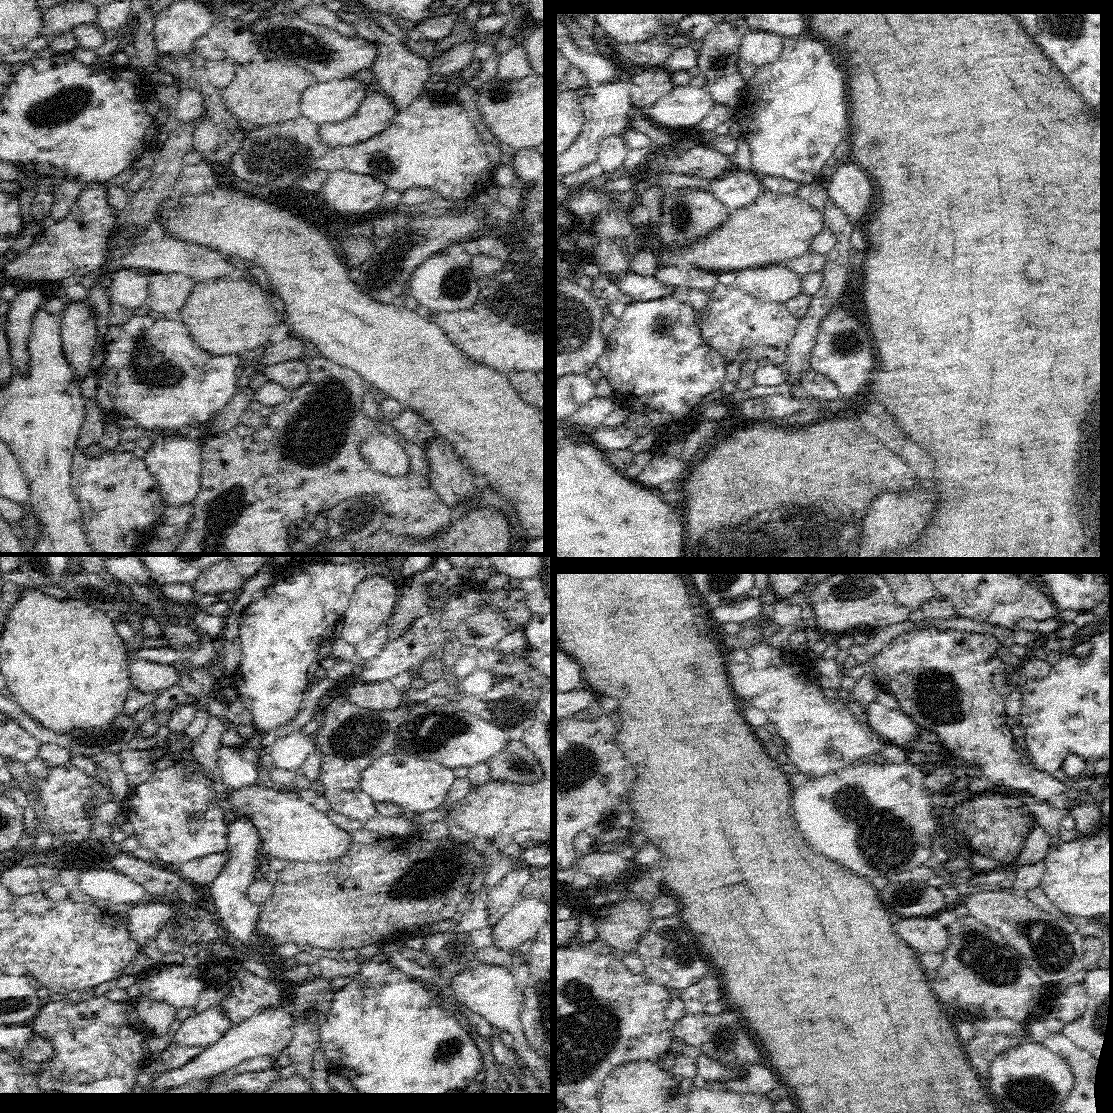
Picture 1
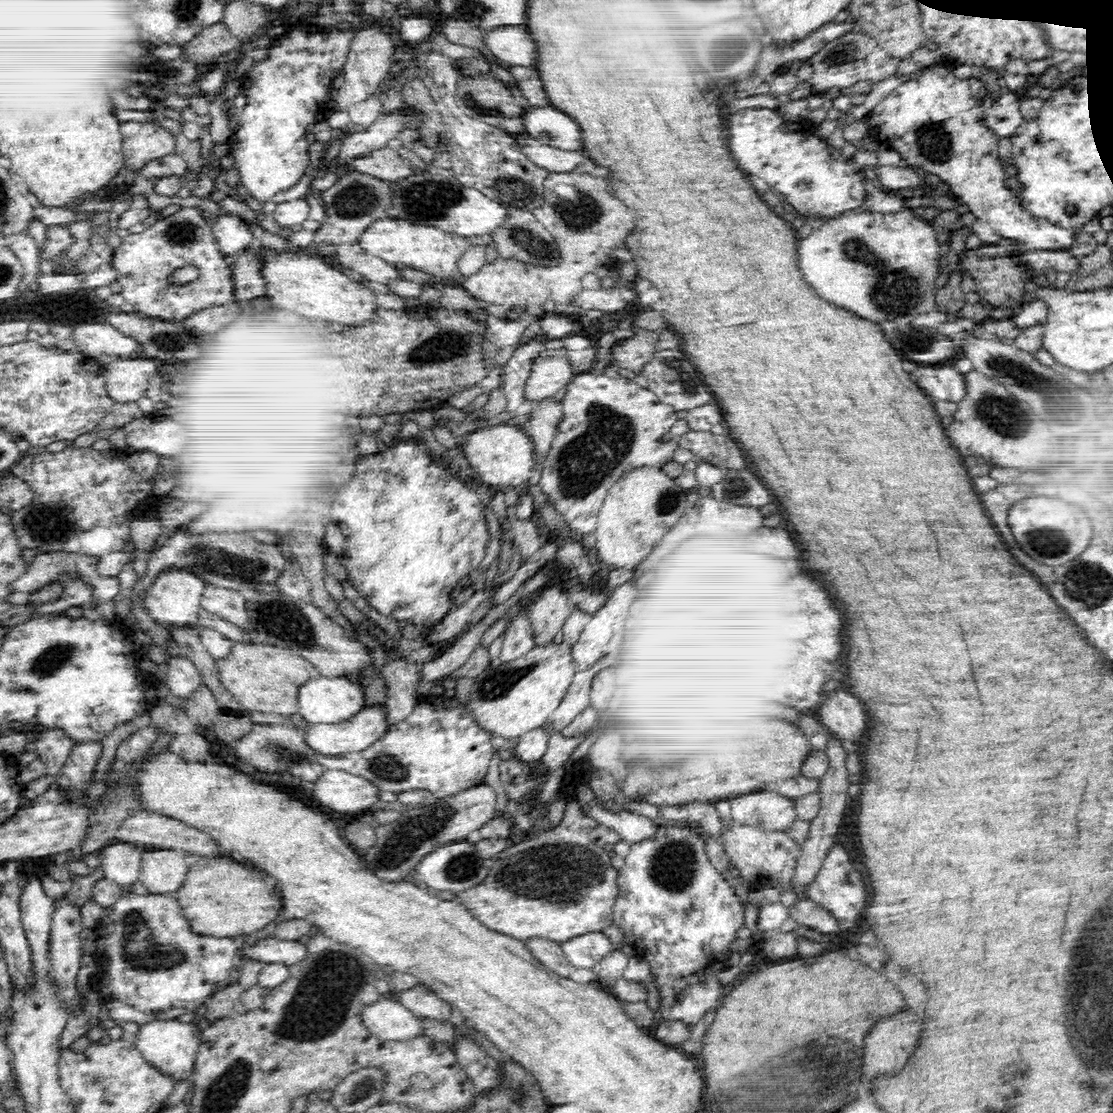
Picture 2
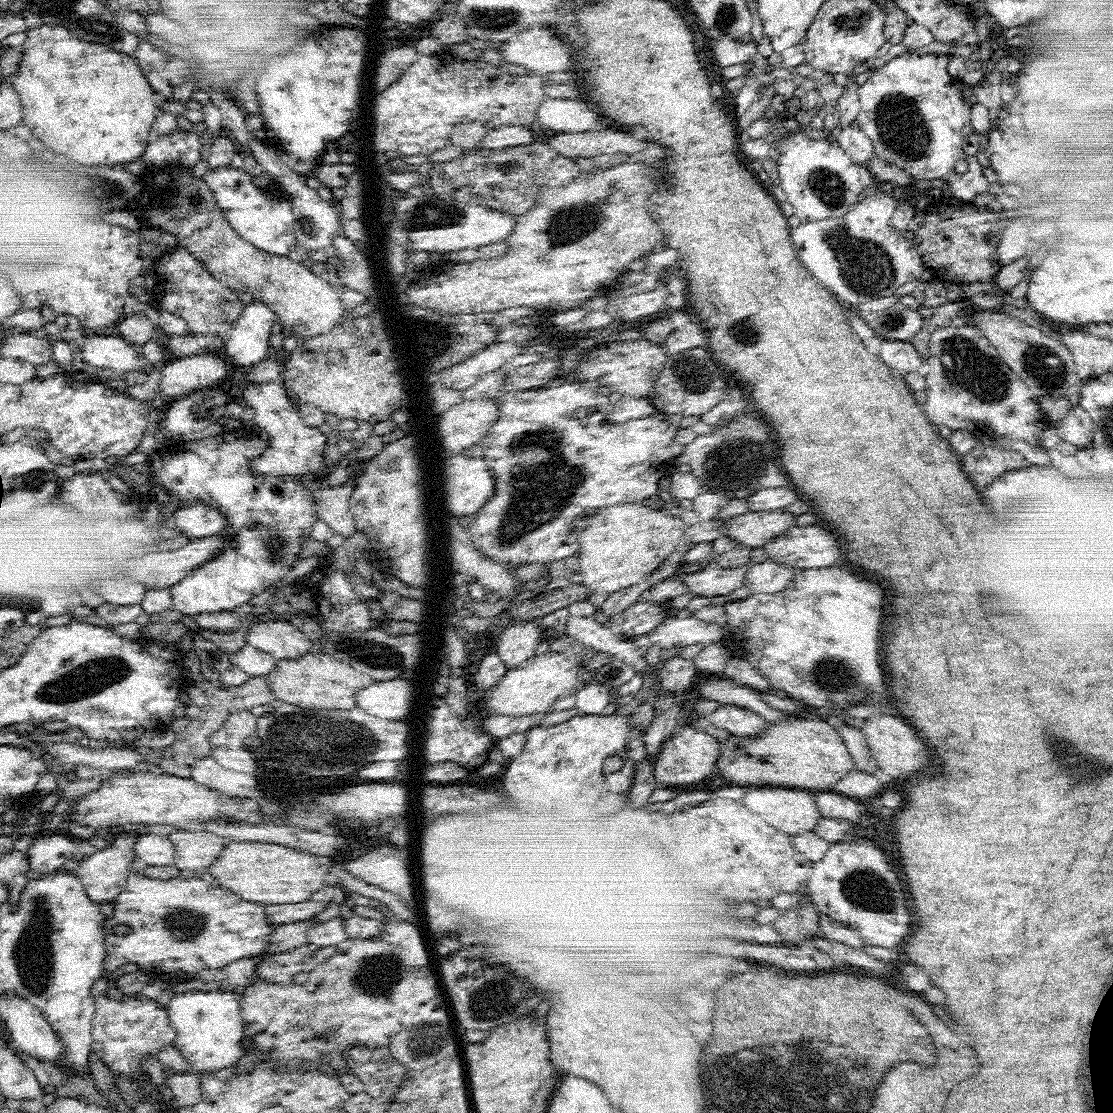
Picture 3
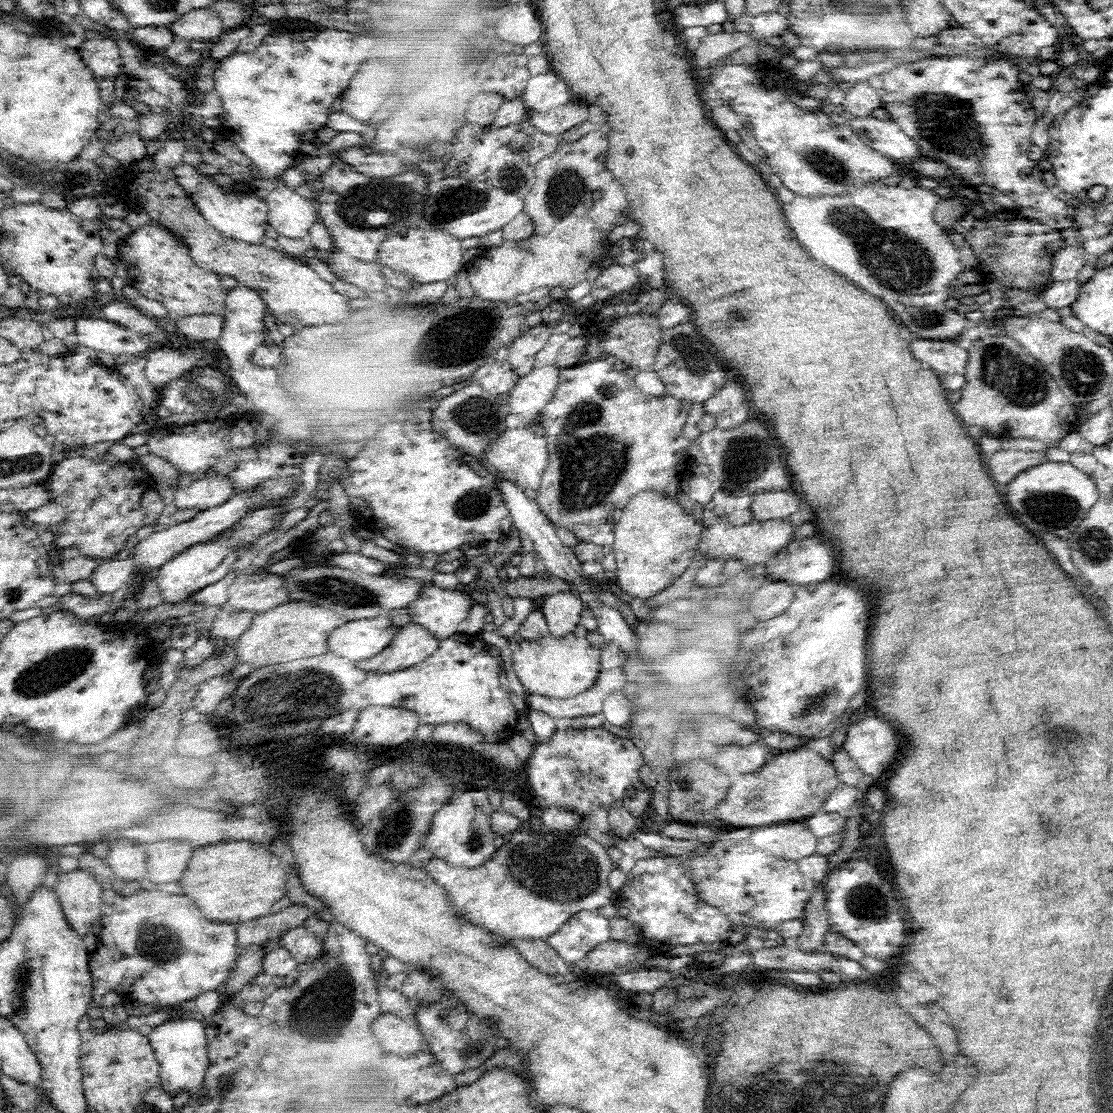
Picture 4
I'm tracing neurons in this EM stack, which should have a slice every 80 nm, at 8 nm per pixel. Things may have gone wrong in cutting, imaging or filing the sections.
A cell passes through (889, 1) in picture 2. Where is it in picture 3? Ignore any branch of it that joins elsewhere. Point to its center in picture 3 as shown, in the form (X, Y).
(895, 23)

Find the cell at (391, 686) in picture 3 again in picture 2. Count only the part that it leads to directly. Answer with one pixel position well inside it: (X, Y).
(329, 700)

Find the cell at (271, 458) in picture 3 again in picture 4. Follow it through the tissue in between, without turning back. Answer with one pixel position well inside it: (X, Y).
(245, 329)

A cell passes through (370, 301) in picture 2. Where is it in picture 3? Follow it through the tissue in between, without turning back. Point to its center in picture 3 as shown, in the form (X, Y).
(307, 306)

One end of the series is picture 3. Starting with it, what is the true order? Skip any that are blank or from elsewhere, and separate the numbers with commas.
3, 4, 1, 2

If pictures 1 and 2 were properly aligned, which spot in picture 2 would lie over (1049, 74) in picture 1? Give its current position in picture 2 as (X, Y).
(1069, 631)

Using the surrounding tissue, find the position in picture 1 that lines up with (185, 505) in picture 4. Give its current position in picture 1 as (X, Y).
(175, 1047)

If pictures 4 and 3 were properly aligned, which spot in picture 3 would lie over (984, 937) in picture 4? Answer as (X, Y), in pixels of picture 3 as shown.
(979, 938)

